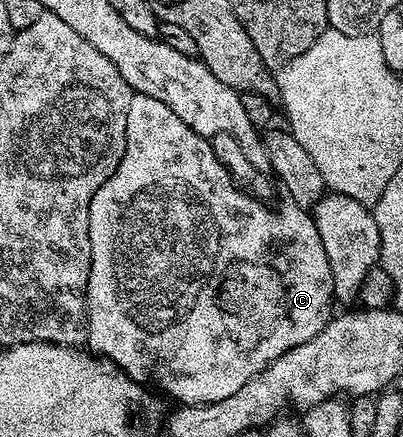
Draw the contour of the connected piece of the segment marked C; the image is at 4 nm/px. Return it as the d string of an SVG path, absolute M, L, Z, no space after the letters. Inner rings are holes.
M133 92L130 111L126 115L126 151L122 155L122 163L118 163L114 175L110 175L110 179L98 187L94 199L90 199L87 348L93 354L111 361L130 379L147 383L161 394L169 393L176 400L174 402L180 405L204 405L229 398L286 351L318 335L327 327L334 313L330 259L326 259L326 247L322 247L322 238L318 235L316 220L311 212L291 203L271 209L258 198L243 193L236 186L237 178L231 168L220 162L212 145L209 138L198 135L189 125L182 123L182 119L178 119L178 115L174 115L166 103L145 93Z

